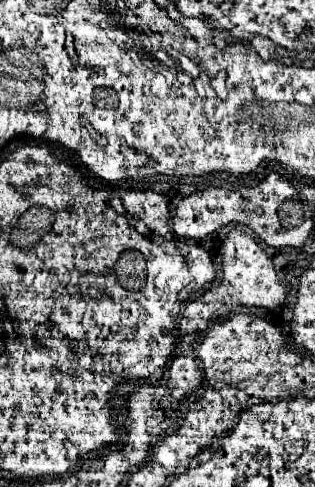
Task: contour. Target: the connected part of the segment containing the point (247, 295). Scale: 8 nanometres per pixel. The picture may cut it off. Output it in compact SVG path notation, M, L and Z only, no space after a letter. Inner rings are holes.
M231 229L231 233L221 245L220 253L223 258L222 270L225 273L223 283L209 289L203 297L185 305L180 321L180 329L185 335L199 335L208 328L209 323L228 319L237 307L275 309L285 301L285 289L275 275L271 259L245 231Z

